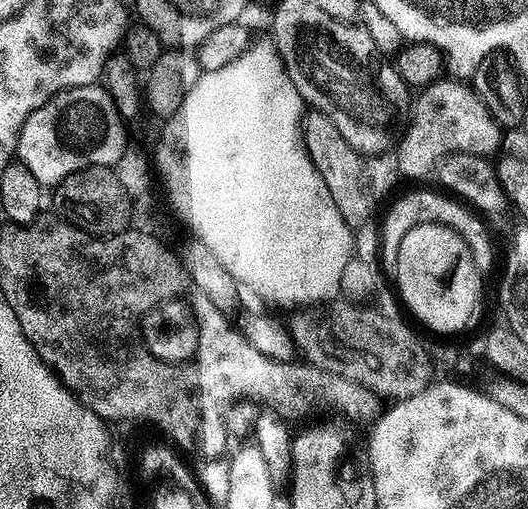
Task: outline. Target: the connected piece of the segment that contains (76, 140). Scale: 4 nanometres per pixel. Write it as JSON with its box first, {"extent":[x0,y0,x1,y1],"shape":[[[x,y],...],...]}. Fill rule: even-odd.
{"extent":[16,84,129,187],"shape":[[[100,84],[65,89],[28,117],[17,140],[16,156],[43,187],[55,187],[67,175],[87,166],[113,167],[123,155],[129,140],[128,128],[121,113],[122,110],[115,103],[112,94]]]}

